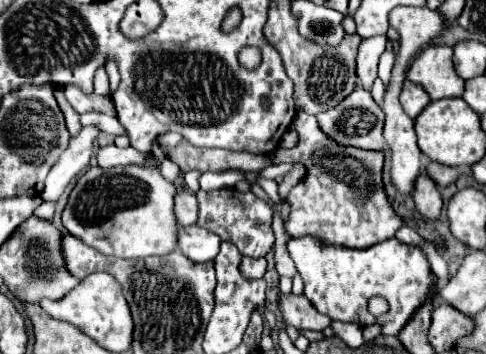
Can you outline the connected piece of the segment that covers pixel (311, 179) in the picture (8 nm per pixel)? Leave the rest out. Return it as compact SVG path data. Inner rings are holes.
M298 113L292 127L300 135L298 145L290 151L276 149L272 153L276 157L300 159L306 167L306 177L288 195L292 213L286 229L290 236L316 235L352 249L366 249L394 237L394 233L404 225L404 219L392 209L384 191L384 153L336 145L336 141L330 141L330 137L320 129L316 117L308 113Z

